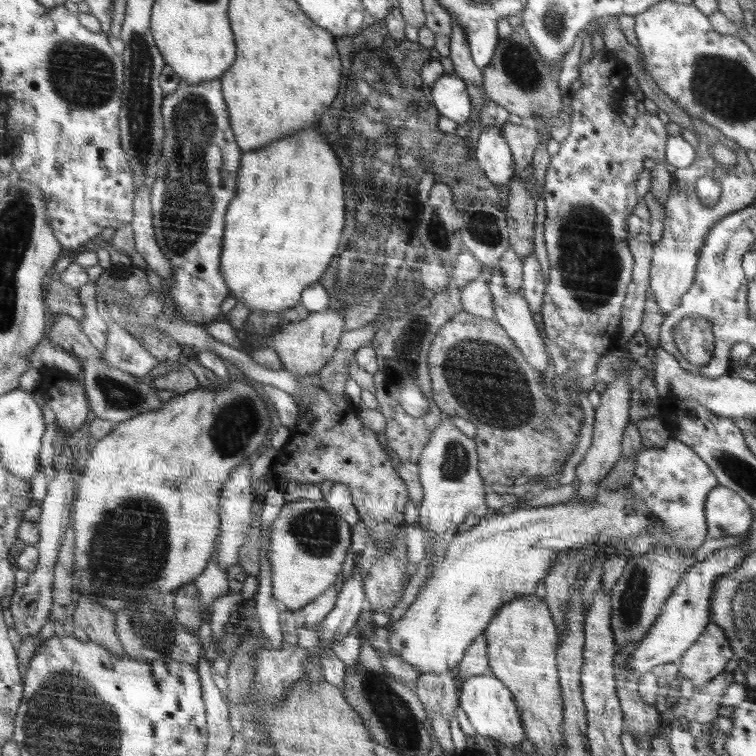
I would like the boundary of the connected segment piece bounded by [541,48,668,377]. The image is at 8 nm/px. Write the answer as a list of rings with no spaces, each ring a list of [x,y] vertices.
[[[607,48],[603,54],[594,54],[588,64],[579,62],[578,79],[582,80],[580,90],[573,92],[570,107],[572,108],[570,132],[564,141],[560,141],[560,149],[550,158],[545,173],[544,206],[544,242],[550,262],[548,285],[543,294],[541,319],[545,326],[546,340],[558,344],[562,354],[566,356],[568,368],[575,376],[592,376],[596,372],[596,364],[611,348],[621,347],[620,325],[621,308],[624,304],[628,285],[632,280],[634,257],[628,250],[628,216],[632,216],[632,208],[638,202],[636,182],[645,170],[642,166],[644,158],[661,162],[665,158],[665,144],[668,134],[666,127],[656,115],[638,114],[631,125],[626,128],[620,120],[622,114],[612,110],[612,102],[617,102],[626,94],[622,82],[628,74],[624,74],[624,66],[620,66],[618,58]]]

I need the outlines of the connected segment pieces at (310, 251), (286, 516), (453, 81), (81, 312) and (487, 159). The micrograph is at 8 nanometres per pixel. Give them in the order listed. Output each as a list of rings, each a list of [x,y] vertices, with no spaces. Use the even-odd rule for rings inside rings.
[[[316,128],[288,136],[264,152],[248,151],[243,167],[238,170],[238,190],[226,209],[224,242],[220,272],[231,289],[231,296],[251,312],[278,314],[282,323],[284,313],[297,306],[302,290],[318,282],[340,242],[344,228],[344,188],[342,170],[326,140]]]
[[[325,499],[285,502],[271,527],[268,561],[272,572],[272,596],[291,611],[323,595],[332,588],[350,546],[347,524]]]
[[[444,74],[431,87],[432,103],[444,116],[460,125],[468,120],[472,106],[466,93],[465,82],[453,74]]]
[[[54,276],[48,284],[46,300],[55,316],[71,315],[82,322],[88,317],[80,290],[68,285],[61,276]]]
[[[486,122],[475,151],[479,168],[493,185],[506,185],[513,180],[514,160],[508,143],[502,137],[502,125]]]

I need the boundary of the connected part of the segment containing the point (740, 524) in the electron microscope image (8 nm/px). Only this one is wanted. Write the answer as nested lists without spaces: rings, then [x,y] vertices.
[[[719,484],[706,498],[705,520],[707,539],[736,537],[751,530],[754,510],[739,493]]]

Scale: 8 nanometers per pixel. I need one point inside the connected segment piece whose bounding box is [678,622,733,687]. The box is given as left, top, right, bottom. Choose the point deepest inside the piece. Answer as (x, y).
(707, 657)

